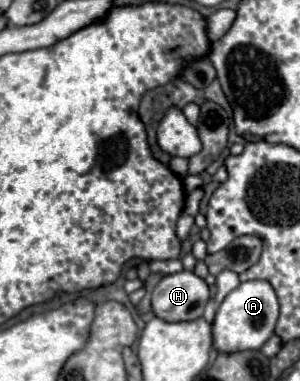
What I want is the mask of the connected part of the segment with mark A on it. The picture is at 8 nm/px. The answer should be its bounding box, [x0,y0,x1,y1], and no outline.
[212,280,278,354]

